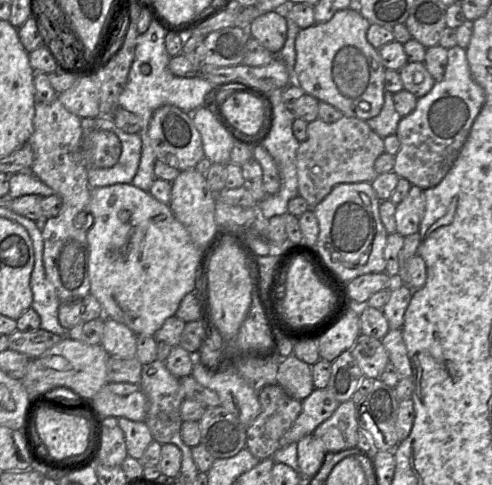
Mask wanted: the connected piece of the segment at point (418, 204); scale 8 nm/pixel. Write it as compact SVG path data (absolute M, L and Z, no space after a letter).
M412 185L407 196L396 205L396 232L403 237L418 232L424 212L424 192L421 188Z

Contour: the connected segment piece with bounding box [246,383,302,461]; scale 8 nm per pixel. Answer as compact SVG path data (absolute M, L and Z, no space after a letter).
M277 383L258 392L260 412L246 431L246 448L260 461L280 447L281 437L301 412L302 401L289 396Z

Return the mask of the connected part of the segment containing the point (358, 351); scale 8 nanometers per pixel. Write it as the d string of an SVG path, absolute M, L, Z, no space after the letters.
M365 334L358 336L351 353L366 378L378 379L389 362L388 353L381 340Z

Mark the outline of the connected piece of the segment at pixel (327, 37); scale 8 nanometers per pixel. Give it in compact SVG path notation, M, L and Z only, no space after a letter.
M356 6L339 10L327 22L301 29L296 37L294 82L306 94L328 103L344 116L366 121L377 116L384 103L384 67L378 49L367 39L370 22Z

